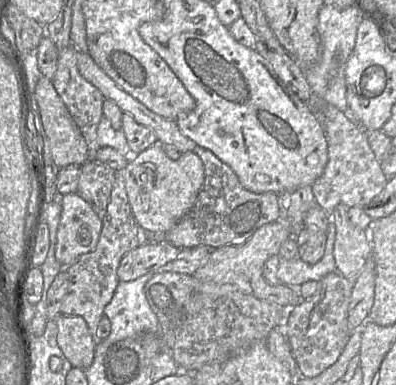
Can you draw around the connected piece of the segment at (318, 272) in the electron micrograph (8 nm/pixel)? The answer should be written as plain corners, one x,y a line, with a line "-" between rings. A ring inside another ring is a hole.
331,221
327,230
327,242
323,258
316,264
308,264
299,256
287,260
280,256
277,272
280,284
300,288
307,281
320,281
329,273
336,272
334,258
335,226

